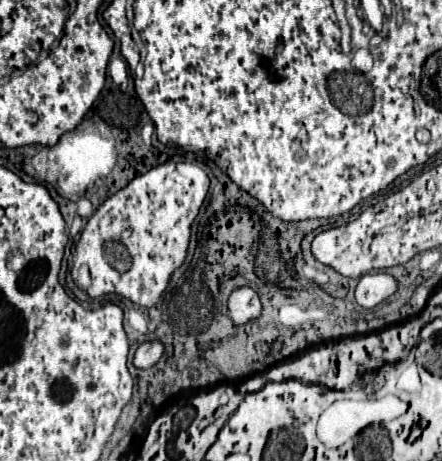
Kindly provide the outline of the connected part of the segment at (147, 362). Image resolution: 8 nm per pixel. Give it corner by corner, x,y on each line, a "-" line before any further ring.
145,342
137,348
135,358
133,358
133,366
135,368
153,368
161,356
163,356
161,342

